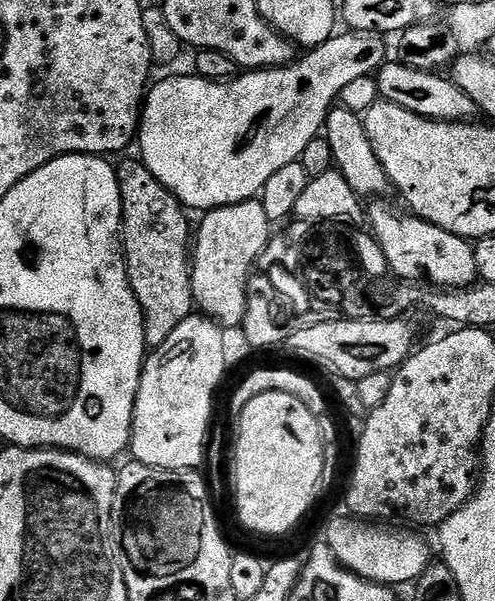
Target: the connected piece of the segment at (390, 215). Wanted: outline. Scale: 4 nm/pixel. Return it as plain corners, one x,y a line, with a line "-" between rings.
386,198
373,201
368,228
380,250
384,250
387,269
397,279
425,282
439,288
469,288
479,279
471,241
448,230
440,230
440,226
421,220
419,216
407,214
401,207
393,208
388,201

